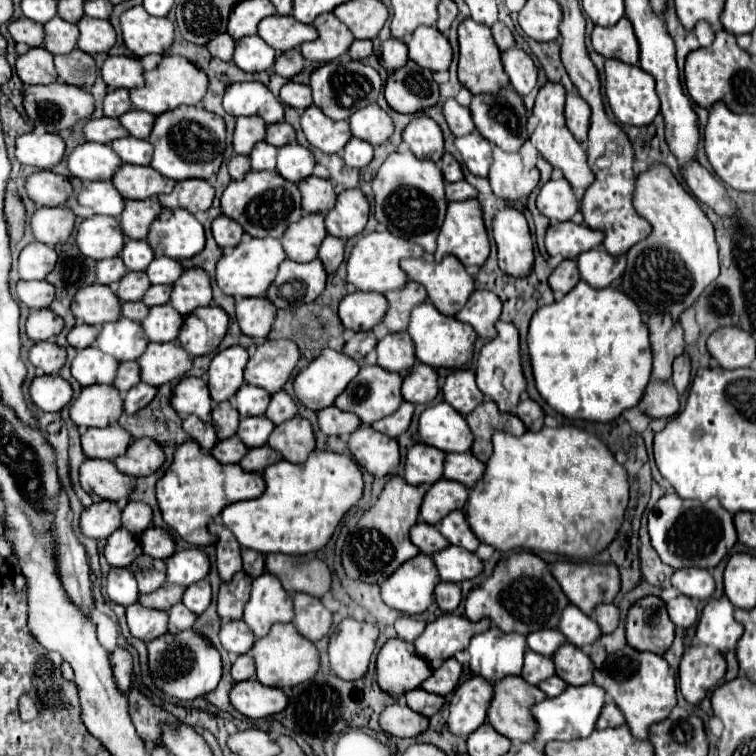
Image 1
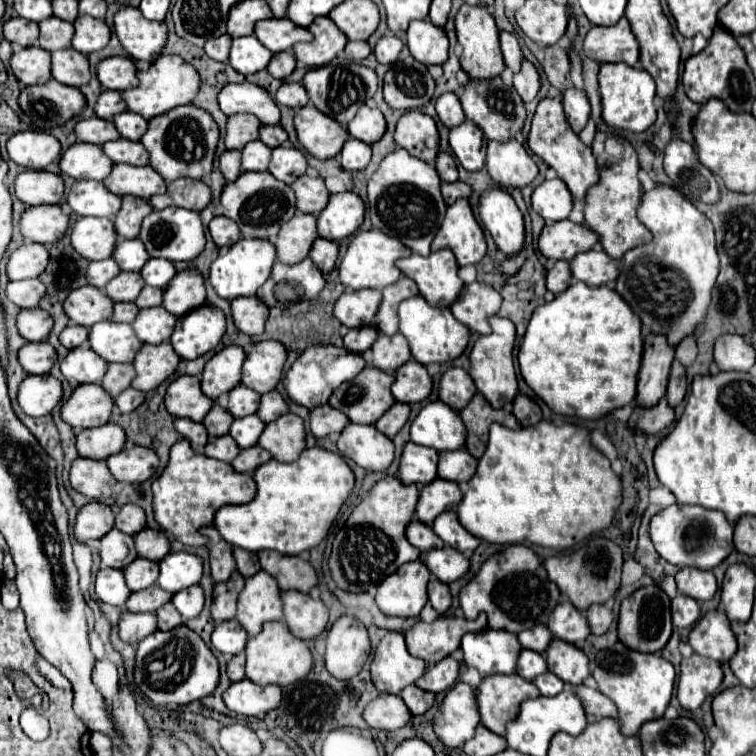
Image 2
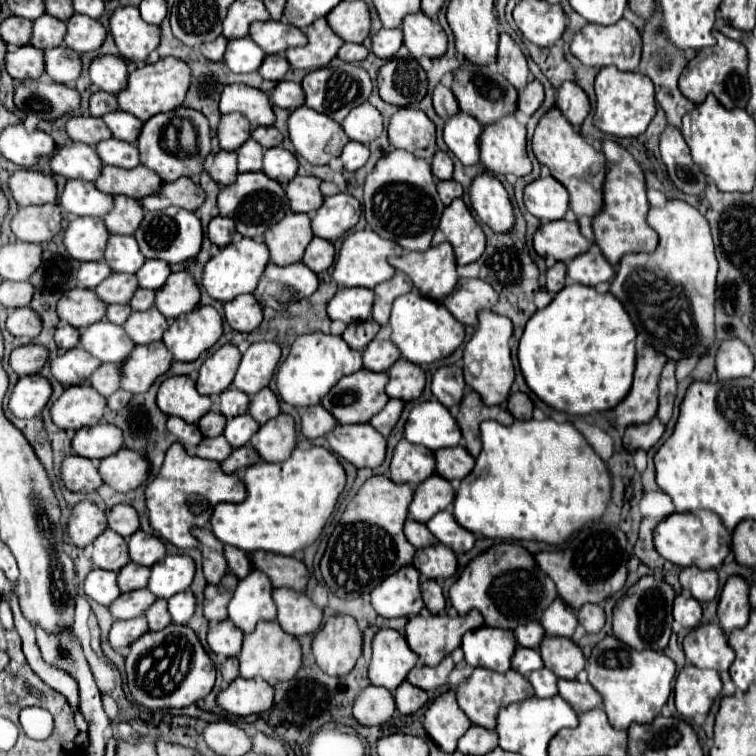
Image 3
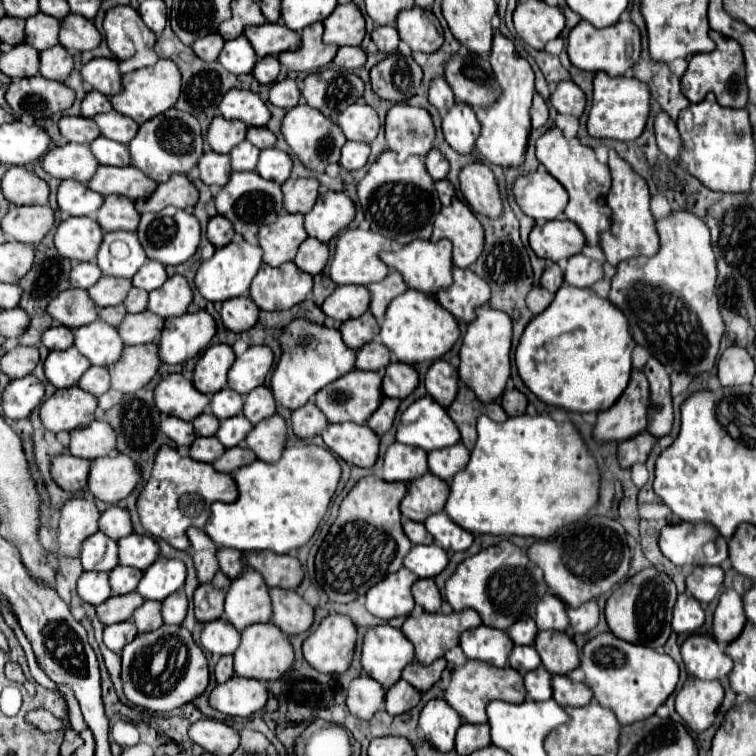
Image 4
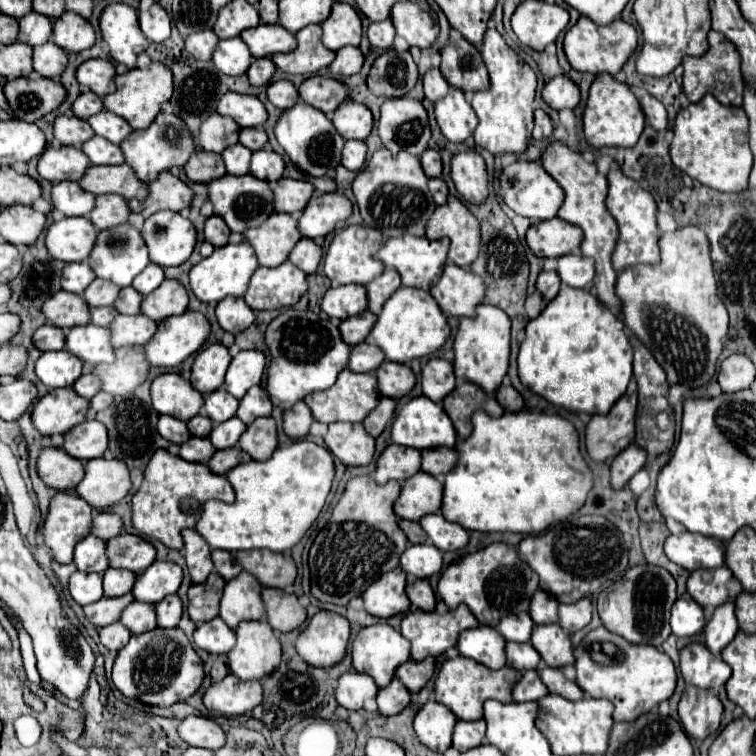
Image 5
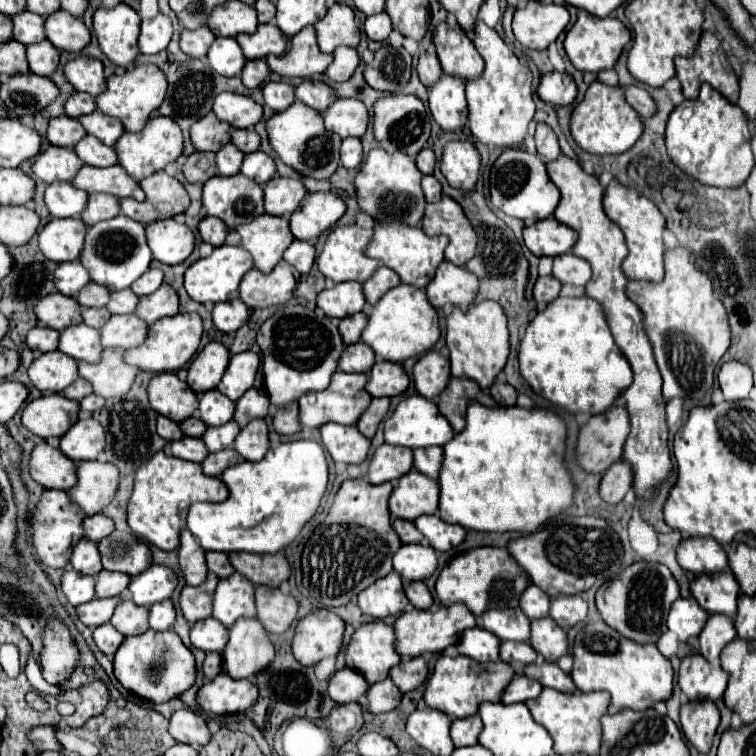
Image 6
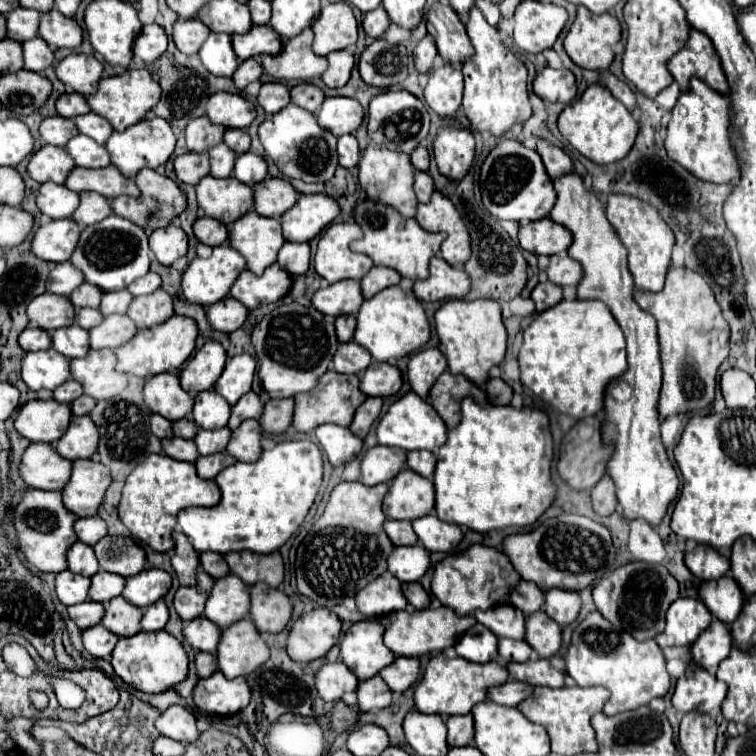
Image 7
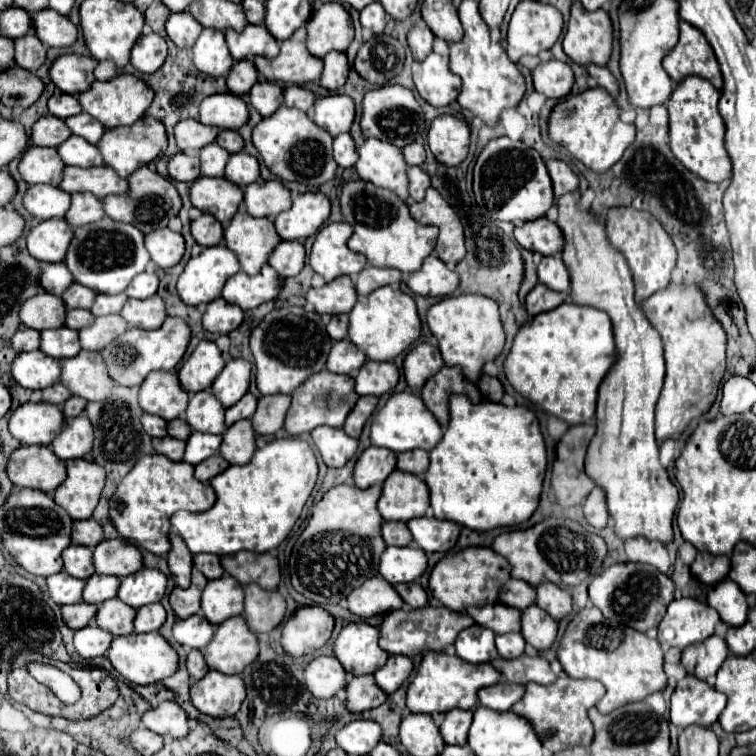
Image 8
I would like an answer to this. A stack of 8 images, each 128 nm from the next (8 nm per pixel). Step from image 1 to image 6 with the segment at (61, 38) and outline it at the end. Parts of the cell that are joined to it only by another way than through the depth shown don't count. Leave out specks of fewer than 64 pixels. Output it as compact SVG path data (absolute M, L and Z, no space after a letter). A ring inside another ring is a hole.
M24 10L24 12L16 14L12 20L14 20L14 40L28 46L34 42L42 42L46 38L42 16Z

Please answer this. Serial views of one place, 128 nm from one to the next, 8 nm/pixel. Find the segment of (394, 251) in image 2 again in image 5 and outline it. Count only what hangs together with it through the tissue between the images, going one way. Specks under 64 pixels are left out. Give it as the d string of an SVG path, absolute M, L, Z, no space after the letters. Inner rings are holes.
M348 226L340 232L336 232L336 236L330 242L330 248L326 252L324 258L324 274L338 282L338 284L368 284L370 280L374 280L376 276L382 274L384 264L380 260L374 260L374 252L382 246L382 234L374 228L366 228L366 226Z

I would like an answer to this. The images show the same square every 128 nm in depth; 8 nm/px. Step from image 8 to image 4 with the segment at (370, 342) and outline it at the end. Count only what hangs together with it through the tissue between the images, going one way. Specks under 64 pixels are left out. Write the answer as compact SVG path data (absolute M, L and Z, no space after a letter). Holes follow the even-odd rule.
M406 290L390 302L378 336L396 360L404 364L416 364L424 360L436 360L444 352L448 352L458 340L460 330L456 318L448 310L444 310L434 296L428 296L418 290Z

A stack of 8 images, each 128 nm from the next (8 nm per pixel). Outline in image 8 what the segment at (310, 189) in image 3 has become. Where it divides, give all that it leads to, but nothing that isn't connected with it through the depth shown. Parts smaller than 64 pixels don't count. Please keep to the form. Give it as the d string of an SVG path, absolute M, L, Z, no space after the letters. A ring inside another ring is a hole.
M280 180L268 182L252 182L244 188L244 202L248 214L256 218L274 218L276 214L288 210L292 206L290 192Z

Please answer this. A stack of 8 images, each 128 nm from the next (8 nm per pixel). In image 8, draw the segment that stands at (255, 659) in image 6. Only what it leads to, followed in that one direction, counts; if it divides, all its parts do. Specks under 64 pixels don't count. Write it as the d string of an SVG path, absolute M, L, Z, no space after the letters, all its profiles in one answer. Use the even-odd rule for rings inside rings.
M234 616L216 626L212 642L204 648L206 664L222 674L240 674L248 664L256 660L258 640L248 630L242 616Z

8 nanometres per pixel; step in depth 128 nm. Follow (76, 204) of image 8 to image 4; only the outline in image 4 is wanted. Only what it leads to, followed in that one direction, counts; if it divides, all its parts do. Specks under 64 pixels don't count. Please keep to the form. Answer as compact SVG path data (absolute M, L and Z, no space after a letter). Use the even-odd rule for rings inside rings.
M106 196L104 204L98 210L96 220L104 232L136 230L140 222L140 214L136 212L132 200L124 196Z

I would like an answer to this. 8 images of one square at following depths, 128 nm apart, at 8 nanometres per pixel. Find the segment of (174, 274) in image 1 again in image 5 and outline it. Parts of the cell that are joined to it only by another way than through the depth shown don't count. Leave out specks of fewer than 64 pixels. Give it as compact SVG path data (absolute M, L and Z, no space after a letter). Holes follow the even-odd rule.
M148 264L148 266L144 268L144 272L140 272L140 274L134 278L132 286L134 286L134 290L138 290L142 296L146 296L146 294L150 294L152 290L156 290L156 288L162 284L162 280L164 280L162 268L156 266L156 264Z

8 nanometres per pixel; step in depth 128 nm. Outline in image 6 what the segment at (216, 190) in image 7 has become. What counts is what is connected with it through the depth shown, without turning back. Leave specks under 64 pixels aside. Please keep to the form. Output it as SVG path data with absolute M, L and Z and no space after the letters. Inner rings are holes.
M242 174L214 176L204 184L202 192L206 214L220 218L230 230L264 214L262 198L262 188Z

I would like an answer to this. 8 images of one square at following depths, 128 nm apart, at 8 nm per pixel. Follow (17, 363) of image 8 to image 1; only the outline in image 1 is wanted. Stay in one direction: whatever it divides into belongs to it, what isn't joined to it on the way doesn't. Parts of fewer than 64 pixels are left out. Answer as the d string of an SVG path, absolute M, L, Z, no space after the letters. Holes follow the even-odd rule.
M88 346L78 350L76 358L72 360L72 376L82 384L112 384L116 376L118 362L108 358L108 354L96 350L96 346Z

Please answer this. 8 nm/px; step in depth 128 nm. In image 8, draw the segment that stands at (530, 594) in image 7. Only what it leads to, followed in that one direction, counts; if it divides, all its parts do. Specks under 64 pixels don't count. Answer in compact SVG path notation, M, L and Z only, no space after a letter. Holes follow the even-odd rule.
M510 578L504 584L504 590L500 590L500 600L498 602L504 602L506 606L516 606L518 610L524 610L524 608L534 604L534 598L536 598L534 586L530 586L524 580Z

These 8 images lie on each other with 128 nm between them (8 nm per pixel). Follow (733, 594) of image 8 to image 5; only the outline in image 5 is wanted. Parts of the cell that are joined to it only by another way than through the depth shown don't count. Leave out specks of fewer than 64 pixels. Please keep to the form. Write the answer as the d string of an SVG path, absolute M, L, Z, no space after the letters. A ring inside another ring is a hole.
M722 566L714 570L694 570L688 578L688 594L700 604L700 606L720 606L730 600L728 596L728 582L732 578L732 572Z

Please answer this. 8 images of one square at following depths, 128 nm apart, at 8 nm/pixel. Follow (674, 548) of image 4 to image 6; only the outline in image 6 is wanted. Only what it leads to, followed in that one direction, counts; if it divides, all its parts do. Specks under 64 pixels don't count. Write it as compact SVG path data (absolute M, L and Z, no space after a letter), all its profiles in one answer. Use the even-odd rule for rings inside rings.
M688 538L676 548L680 566L694 574L718 574L728 568L726 550L714 538Z

